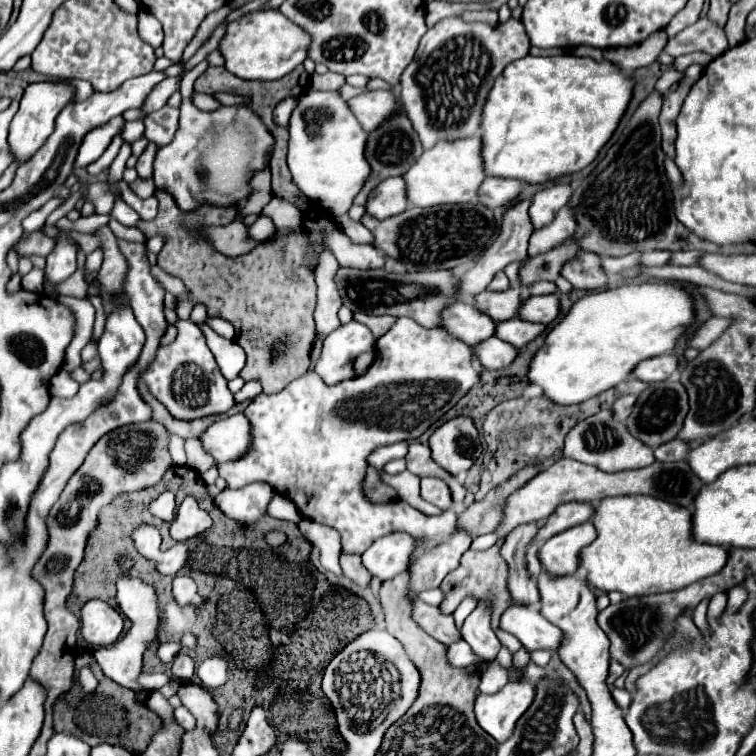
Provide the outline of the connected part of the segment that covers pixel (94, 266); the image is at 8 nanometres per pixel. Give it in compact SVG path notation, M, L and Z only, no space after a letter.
M96 249L96 251L92 251L92 253L86 257L84 277L90 277L92 273L100 271L100 265L102 265L102 251L100 251L100 249Z

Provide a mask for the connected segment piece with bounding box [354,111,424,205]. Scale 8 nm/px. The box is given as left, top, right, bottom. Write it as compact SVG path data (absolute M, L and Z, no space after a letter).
M398 111L394 113L390 119L386 119L386 123L382 123L382 127L378 127L376 131L370 131L368 133L368 141L366 141L366 161L370 163L370 179L366 179L362 191L356 195L354 203L356 205L364 205L366 203L366 197L368 193L384 179L388 177L396 177L396 175L402 175L404 171L408 171L416 159L422 155L422 143L418 139L418 133L412 129L412 123L410 119L406 117L406 113Z

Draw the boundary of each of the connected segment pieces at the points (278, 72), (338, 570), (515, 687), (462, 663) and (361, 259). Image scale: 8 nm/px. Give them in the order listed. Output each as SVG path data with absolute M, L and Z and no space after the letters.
M262 9L232 21L218 45L218 51L226 61L226 71L232 75L248 81L274 81L290 73L306 59L308 45L308 33L290 23L278 9Z
M302 519L298 523L300 531L306 529L308 533L308 539L312 541L314 547L320 547L320 563L326 571L342 577L342 567L338 563L338 557L340 557L340 535L338 531L326 527L326 525L318 525L318 523L310 523L306 519Z
M528 681L506 683L494 695L478 695L474 713L480 727L488 731L498 743L510 739L516 721L530 707L534 699L534 685Z
M456 641L456 643L452 643L450 647L448 647L448 653L446 653L446 659L448 659L448 663L452 665L452 667L456 667L456 669L466 669L468 665L472 665L472 663L482 663L482 661L478 661L478 657L472 653L472 649L470 649L470 645L466 643L466 641Z
M338 229L322 231L322 243L334 253L338 263L342 267L354 267L354 269L380 269L386 263L386 257L368 243L352 243L346 235L342 235Z

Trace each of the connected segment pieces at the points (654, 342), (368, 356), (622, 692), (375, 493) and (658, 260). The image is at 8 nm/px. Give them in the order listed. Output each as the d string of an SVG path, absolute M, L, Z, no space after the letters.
M646 281L590 293L576 301L560 323L546 333L542 349L530 361L528 381L540 385L552 403L582 403L624 381L642 359L670 353L692 321L690 293L672 283Z
M367 352L359 355L353 361L353 369L357 376L363 375L375 359L374 352Z
M612 687L612 697L614 697L614 701L618 703L618 707L624 709L624 711L626 711L626 707L630 705L630 699L632 699L626 689L618 689L618 687Z
M368 467L368 475L364 481L364 493L374 503L396 499L396 491L390 487L384 487L384 483L378 477L378 469L374 469L374 467Z
M650 251L650 253L644 255L644 263L648 267L652 267L652 265L662 267L662 265L668 265L670 263L670 257L672 257L670 251Z

